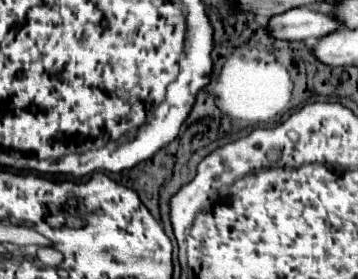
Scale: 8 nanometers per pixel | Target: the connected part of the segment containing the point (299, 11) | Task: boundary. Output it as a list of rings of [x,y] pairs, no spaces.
[[[290,8],[272,16],[266,24],[266,30],[272,38],[288,42],[316,40],[334,28],[340,28],[340,22],[316,8]]]

